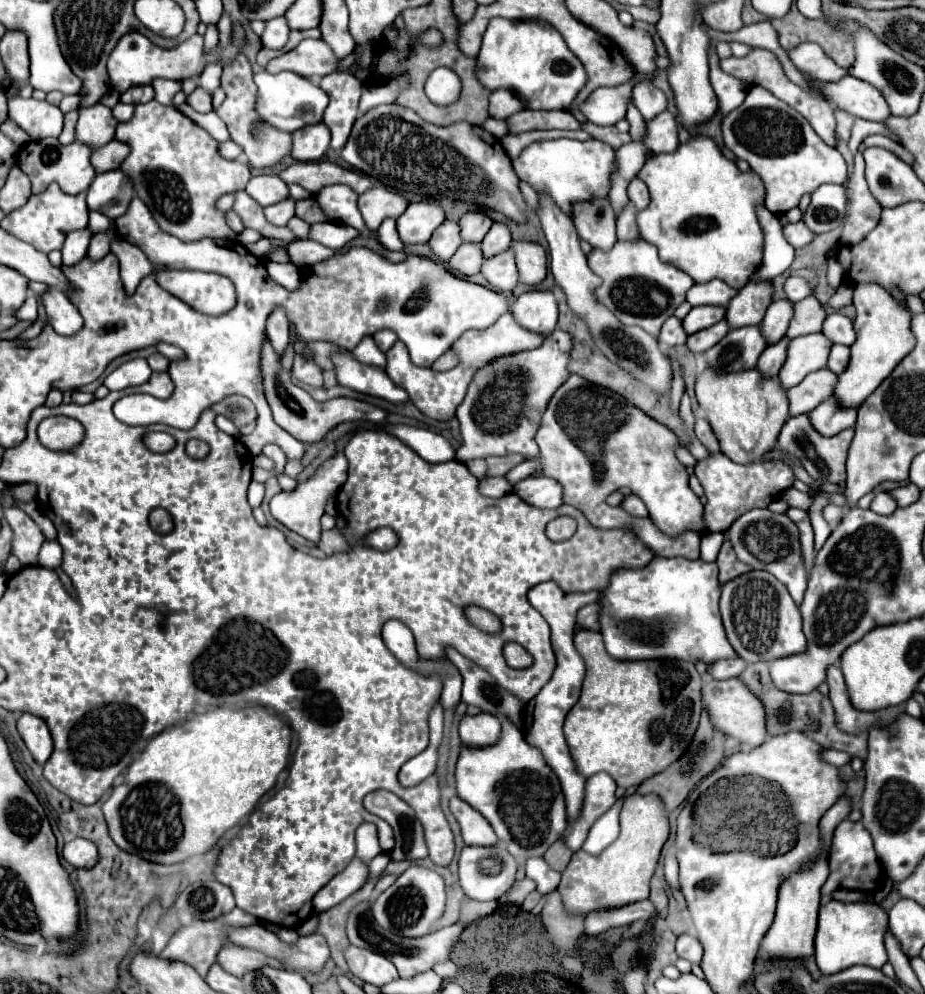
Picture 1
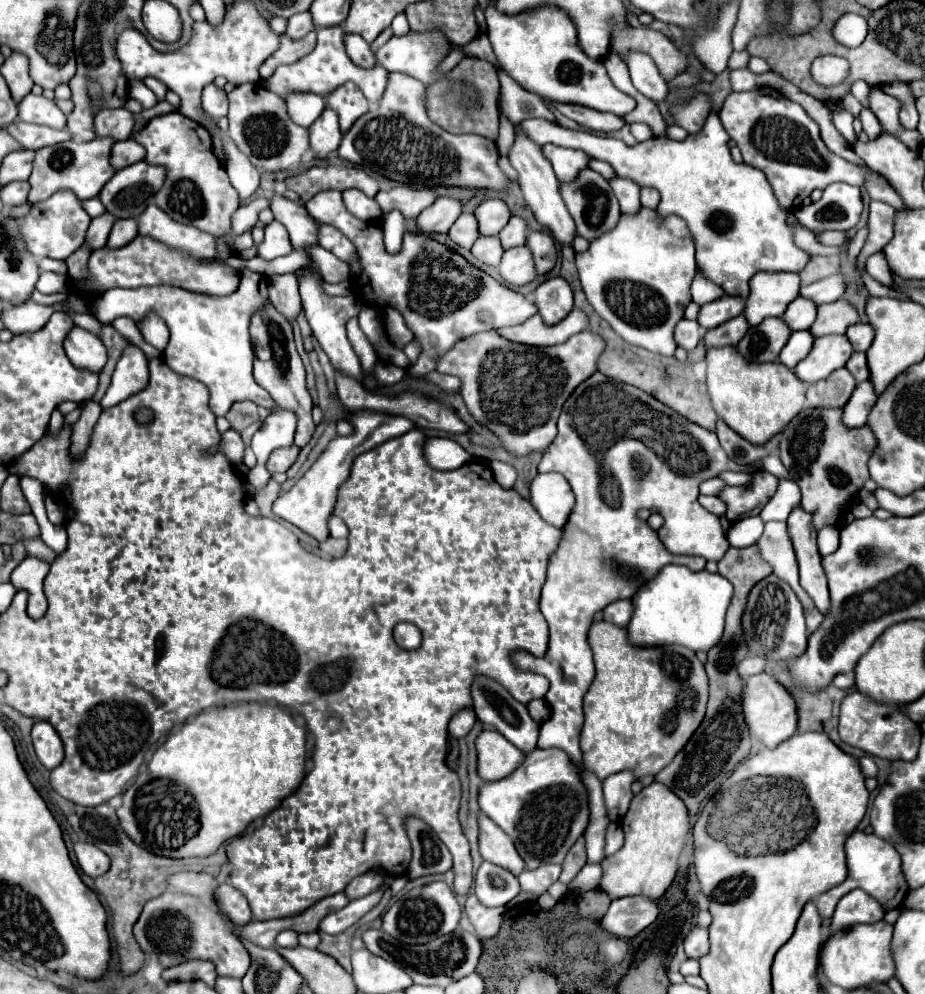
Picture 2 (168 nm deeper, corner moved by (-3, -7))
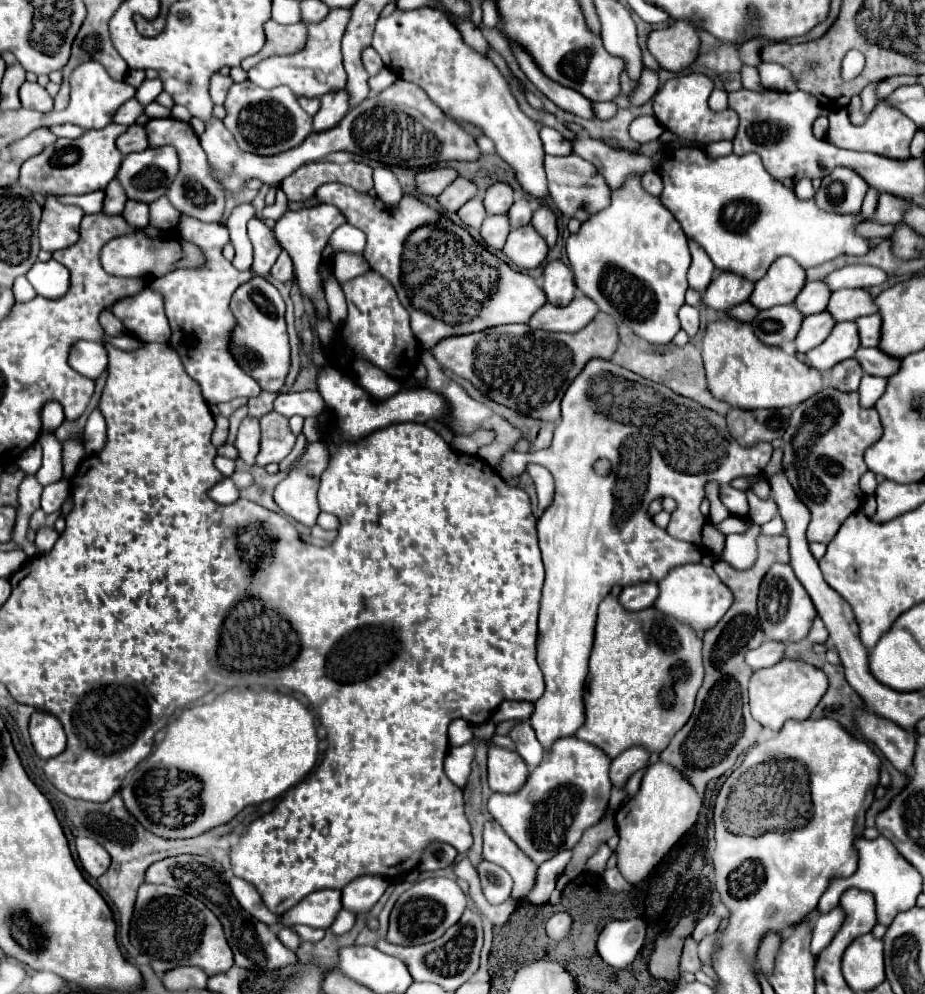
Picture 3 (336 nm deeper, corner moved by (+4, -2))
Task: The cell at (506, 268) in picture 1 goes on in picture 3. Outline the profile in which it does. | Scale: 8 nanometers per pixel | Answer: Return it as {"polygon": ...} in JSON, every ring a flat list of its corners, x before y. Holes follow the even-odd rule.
{"polygon":[[527,224,511,230,503,252,505,252,505,260,511,266,519,270,529,270,539,266,545,260,549,246,539,236,539,232,535,232,533,224]]}

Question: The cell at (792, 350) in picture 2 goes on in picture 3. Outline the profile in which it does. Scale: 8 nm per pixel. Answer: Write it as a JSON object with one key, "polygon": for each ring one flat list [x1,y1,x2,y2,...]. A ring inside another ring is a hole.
{"polygon":[[819,312,819,314,811,314,805,316,803,326,795,338,795,346,797,352,809,352,811,348,819,346,833,330,837,322,833,322,833,316,829,316,829,312]]}

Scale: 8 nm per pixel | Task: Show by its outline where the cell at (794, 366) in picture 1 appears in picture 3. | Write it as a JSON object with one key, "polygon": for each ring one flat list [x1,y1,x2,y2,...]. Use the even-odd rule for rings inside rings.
{"polygon":[[853,320,837,322,829,338,817,348,807,352,807,360,813,368,817,368,819,372,825,372,835,364,839,364,841,360,853,358,859,346,861,342,857,336,857,324]]}

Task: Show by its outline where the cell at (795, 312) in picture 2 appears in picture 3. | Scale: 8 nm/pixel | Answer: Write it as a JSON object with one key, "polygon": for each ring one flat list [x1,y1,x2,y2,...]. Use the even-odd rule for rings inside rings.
{"polygon":[[823,280,817,282,807,282,805,288,801,290,801,294,795,300,795,306,805,314,817,314,821,310,827,308,829,304,829,296,831,296,831,288,827,284,823,284]]}

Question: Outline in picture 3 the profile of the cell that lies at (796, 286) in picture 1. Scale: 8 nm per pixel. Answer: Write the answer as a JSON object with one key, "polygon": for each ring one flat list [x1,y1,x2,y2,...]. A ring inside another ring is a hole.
{"polygon":[[855,264,855,266,845,266,841,270,835,270,833,274,829,274,827,278,823,278,825,284,829,284,829,288,841,290,841,288,871,288,877,286,881,282,887,280,887,274,881,268,875,266,863,266,863,264]]}

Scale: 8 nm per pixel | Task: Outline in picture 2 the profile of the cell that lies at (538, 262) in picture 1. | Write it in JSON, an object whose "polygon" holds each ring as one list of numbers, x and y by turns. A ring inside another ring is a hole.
{"polygon":[[530,231,528,237,526,237,526,247,532,251,538,275,548,273,556,265,558,253,556,253,554,239,548,233,544,233,544,231]]}

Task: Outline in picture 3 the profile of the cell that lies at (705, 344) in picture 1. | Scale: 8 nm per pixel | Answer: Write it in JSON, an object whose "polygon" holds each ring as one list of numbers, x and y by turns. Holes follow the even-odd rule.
{"polygon":[[743,302,743,304,737,304,737,306,729,312,729,316,737,318,737,320,741,320,741,322,751,322,751,320,757,316,757,308,753,308,753,304,749,304,749,302]]}

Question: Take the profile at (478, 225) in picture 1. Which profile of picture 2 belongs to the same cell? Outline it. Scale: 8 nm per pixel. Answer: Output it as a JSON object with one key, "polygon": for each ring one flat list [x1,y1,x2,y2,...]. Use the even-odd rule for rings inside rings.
{"polygon":[[488,199,480,203,474,213,480,225,480,235,484,237,496,237,510,219,510,211,502,199]]}

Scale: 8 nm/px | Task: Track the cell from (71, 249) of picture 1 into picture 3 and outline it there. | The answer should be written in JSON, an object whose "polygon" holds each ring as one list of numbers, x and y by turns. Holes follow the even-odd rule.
{"polygon":[[115,178,109,182,109,186,105,188,105,208,103,212,105,214,119,214,123,212,125,208,125,202,127,202,127,196,125,196,125,190,121,188,121,182]]}

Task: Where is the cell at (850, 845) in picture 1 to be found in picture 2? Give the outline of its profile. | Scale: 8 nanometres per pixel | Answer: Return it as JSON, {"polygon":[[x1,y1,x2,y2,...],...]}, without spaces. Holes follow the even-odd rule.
{"polygon":[[854,831,848,839,846,839,846,861,848,861,848,877,846,881,842,881,840,885,828,889,826,893,822,893,820,897,814,899,814,905,818,907,818,913,822,917,832,917,836,903,840,901,840,897,844,897,846,893,850,893,852,889,862,889,866,891,870,897,874,897,886,911,888,909,896,909,902,905,904,893,906,893,906,881,902,875,902,867,900,867,900,855,896,853,896,849,892,849,892,845,888,845,888,841,876,837,876,835,866,835,862,831]]}

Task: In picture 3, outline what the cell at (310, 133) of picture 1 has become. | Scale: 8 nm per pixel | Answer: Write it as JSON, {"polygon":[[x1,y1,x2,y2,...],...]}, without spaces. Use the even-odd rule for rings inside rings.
{"polygon":[[345,90,325,94,321,98,321,110,313,116,313,130,321,132,333,128,347,112,349,112,349,96,345,96]]}

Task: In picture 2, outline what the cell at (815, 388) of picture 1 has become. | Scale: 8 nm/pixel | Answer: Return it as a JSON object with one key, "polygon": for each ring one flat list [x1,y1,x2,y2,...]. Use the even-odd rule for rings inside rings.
{"polygon":[[836,369,828,379,822,379,806,389,808,407,842,407,852,389,856,387,854,377,846,369]]}

